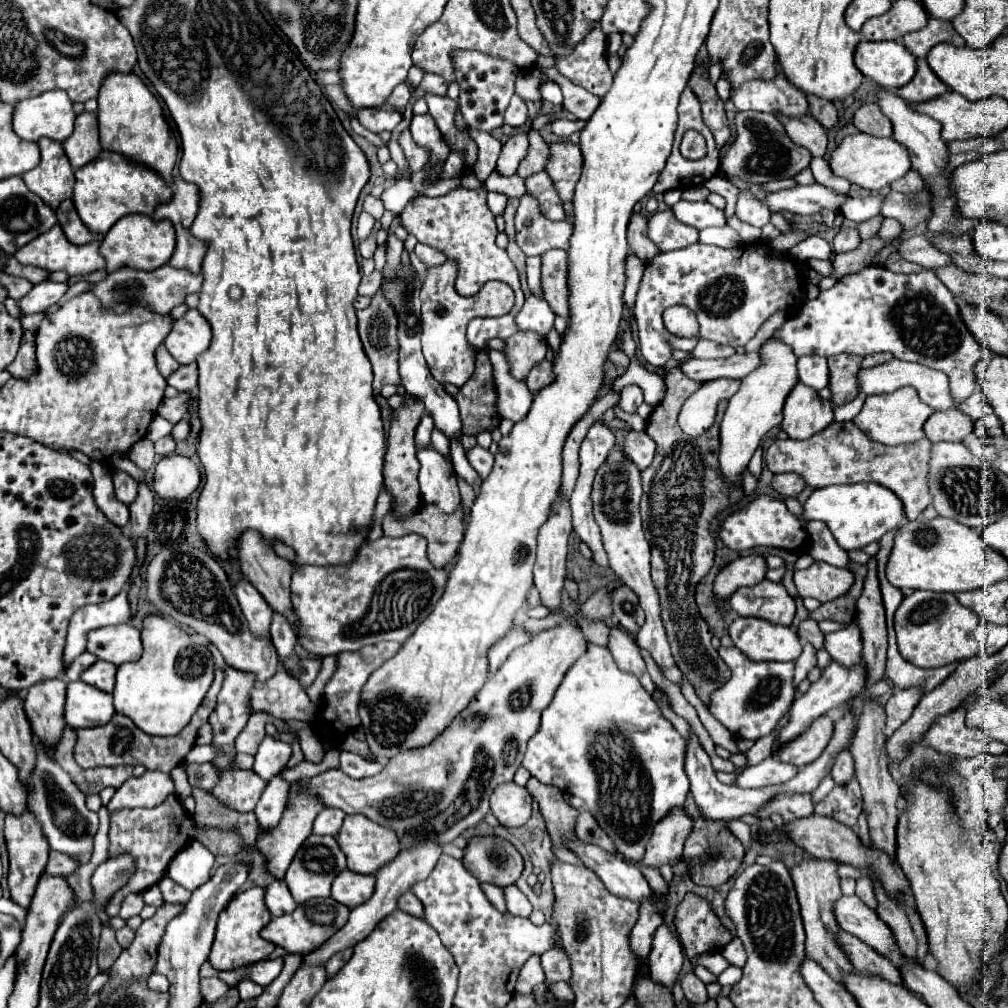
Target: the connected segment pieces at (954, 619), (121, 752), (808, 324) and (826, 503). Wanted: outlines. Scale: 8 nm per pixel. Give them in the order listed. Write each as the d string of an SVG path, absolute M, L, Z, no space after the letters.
M914 591L904 597L894 615L894 631L898 637L900 655L918 667L942 667L960 659L970 659L978 653L974 629L978 615L958 603L954 593Z
M216 669L216 677L214 683L210 687L210 691L206 693L202 705L198 707L198 711L194 713L192 721L186 725L186 729L182 729L182 733L168 737L168 753L164 747L164 737L152 737L148 733L144 733L142 729L138 729L132 719L128 719L126 715L114 715L110 719L110 723L94 727L94 729L78 729L78 741L74 747L74 759L80 767L84 769L92 769L92 767L116 767L116 765L144 765L148 771L162 771L162 773L170 773L176 765L180 765L186 757L186 753L194 747L196 741L196 733L198 729L208 721L208 715L214 711L216 705L216 695L220 693L222 687L222 679L224 673L220 669Z
M864 267L858 273L846 275L836 281L828 291L820 291L820 295L802 305L800 315L786 319L786 323L774 331L774 339L792 347L796 357L804 355L822 355L834 357L838 353L854 353L858 357L874 355L874 353L892 353L896 359L922 363L932 369L940 369L950 377L950 389L956 399L956 405L972 395L978 377L974 377L974 365L978 361L988 361L988 351L982 343L972 335L972 331L964 325L958 315L958 303L946 285L938 279L938 275L930 269L922 269L920 273L892 273L886 267Z
M854 483L814 491L804 503L804 519L824 521L838 545L846 551L852 551L878 541L884 533L896 529L906 519L906 511L902 509L902 501L898 501L896 493L890 493L886 487L878 483Z

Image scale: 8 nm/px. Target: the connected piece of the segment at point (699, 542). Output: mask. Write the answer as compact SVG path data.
M680 367L670 369L664 383L666 395L646 423L646 433L656 441L656 457L642 475L644 495L640 513L646 539L652 547L652 581L660 595L662 623L666 625L676 667L686 675L704 705L710 705L710 695L718 685L724 685L730 679L730 669L710 645L712 633L696 609L694 591L714 563L716 541L712 535L712 521L718 513L738 505L744 499L744 493L742 489L728 489L718 473L718 427L728 401L718 403L714 425L702 433L702 437L690 437L682 433L678 413L682 403L700 389L702 383L690 381Z

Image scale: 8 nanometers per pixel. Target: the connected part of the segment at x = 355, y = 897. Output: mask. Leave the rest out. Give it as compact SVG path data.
M344 869L332 883L332 897L338 903L354 909L372 897L374 883L374 875L360 875L350 869Z

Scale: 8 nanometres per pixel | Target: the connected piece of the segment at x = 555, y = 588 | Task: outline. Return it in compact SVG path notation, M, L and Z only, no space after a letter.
M560 491L556 501L554 501L554 509L550 511L548 521L538 531L538 557L536 557L536 565L534 565L534 585L540 591L542 605L548 609L556 609L560 605L562 587L564 587L564 579L566 579L568 537L572 533L572 517L570 517L570 505L568 503L570 501Z

